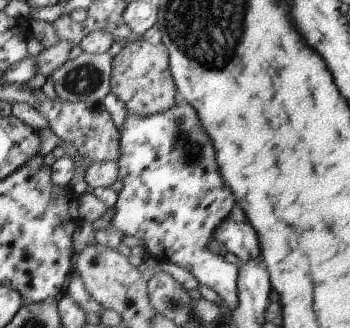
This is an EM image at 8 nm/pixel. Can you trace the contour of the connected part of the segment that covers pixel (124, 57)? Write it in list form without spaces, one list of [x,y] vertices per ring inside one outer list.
[[[131,38],[124,42],[111,64],[110,92],[124,103],[126,116],[151,116],[174,105],[176,88],[169,72],[168,52],[162,43],[155,45]]]

